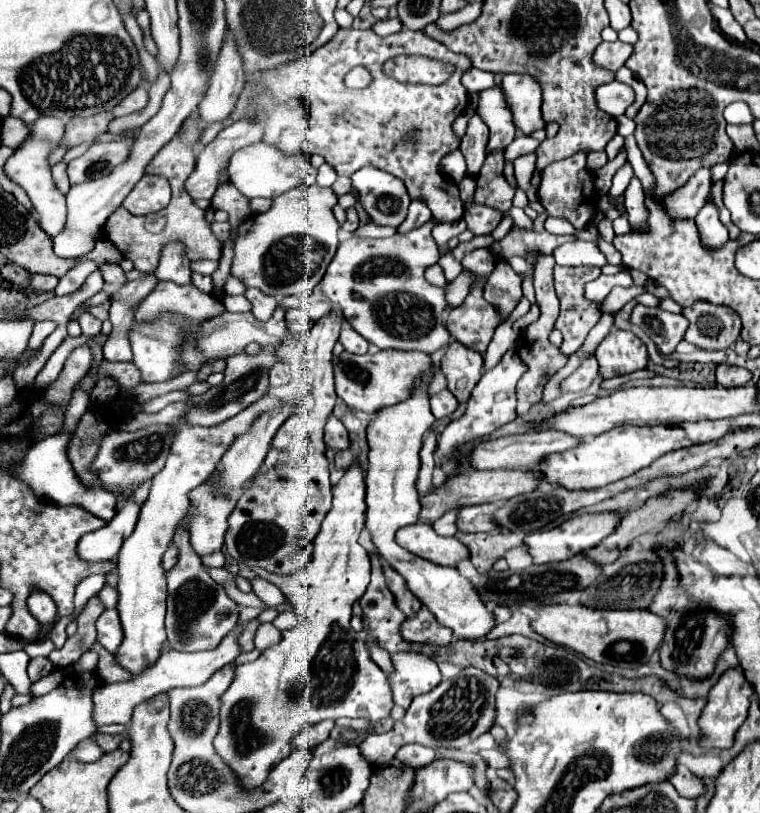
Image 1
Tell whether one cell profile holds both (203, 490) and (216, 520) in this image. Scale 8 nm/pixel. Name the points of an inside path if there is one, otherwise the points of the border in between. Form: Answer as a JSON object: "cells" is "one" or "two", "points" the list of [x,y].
{"cells":"one","points":[[210,505]]}

